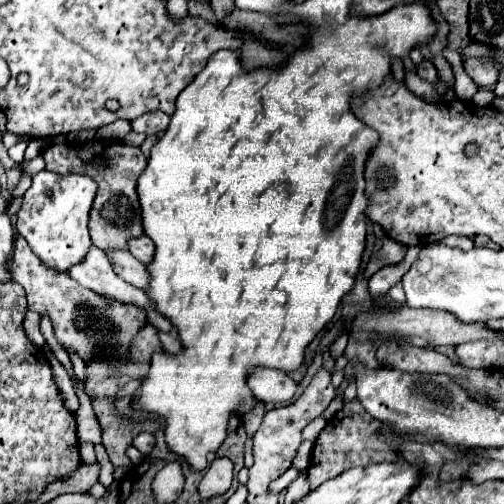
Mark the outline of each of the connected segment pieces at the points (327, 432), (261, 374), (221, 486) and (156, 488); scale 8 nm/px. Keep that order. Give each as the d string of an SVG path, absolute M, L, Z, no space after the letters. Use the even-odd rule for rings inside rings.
M355 398L349 404L345 404L321 430L319 438L315 440L315 448L311 454L311 466L307 468L307 478L311 480L311 488L319 486L321 482L341 474L347 468L355 468L359 464L375 464L375 462L385 462L393 460L395 454L389 446L383 446L375 438L375 430L379 430L379 422L365 412L361 402Z
M257 366L249 372L247 386L255 398L265 402L287 402L297 390L297 384L285 372L263 366Z
M215 458L198 485L201 498L221 495L229 490L233 478L233 464L229 458Z
M169 462L153 480L153 492L181 492L183 490L183 470L179 462Z

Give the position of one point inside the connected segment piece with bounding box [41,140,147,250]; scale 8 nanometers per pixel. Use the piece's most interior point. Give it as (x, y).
(116, 217)

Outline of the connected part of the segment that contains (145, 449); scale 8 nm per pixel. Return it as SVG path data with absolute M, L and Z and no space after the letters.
M139 434L135 440L133 440L133 446L137 446L143 454L149 454L155 446L155 436L153 434Z

